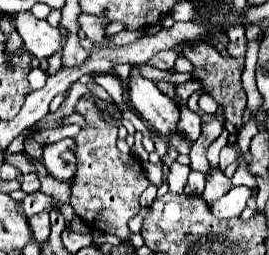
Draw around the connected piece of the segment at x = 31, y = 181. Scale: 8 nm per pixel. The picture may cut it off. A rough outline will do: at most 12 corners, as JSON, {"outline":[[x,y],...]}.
{"outline":[[34,173],[21,176],[21,189],[25,193],[40,189],[39,178]]}

